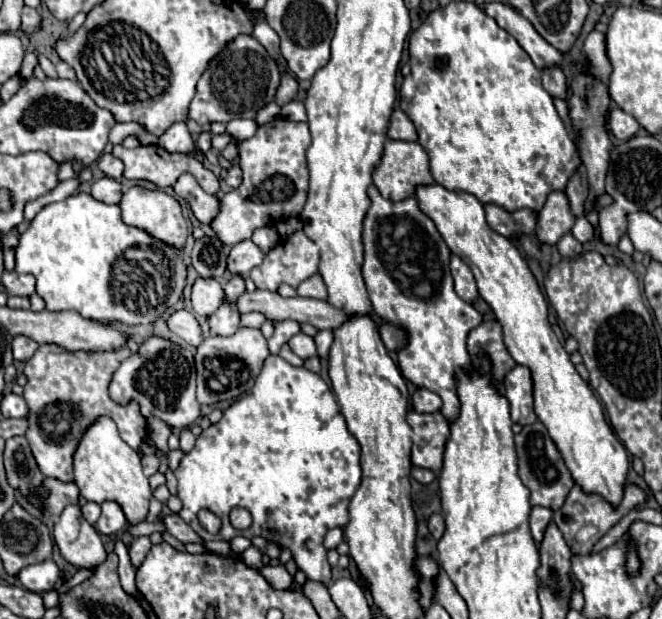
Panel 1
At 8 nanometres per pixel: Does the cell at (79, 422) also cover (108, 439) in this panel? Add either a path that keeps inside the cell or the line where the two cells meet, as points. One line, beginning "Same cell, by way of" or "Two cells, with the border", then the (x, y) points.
Two cells, with the border (73, 482), (74, 453), (77, 451), (78, 445), (81, 443), (86, 431), (98, 419), (112, 419), (117, 425), (120, 437), (141, 458)

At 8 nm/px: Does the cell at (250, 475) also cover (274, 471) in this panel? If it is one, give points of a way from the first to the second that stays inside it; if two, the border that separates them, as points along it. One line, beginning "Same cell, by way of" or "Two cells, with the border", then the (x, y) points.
Same cell, by way of (262, 476)

